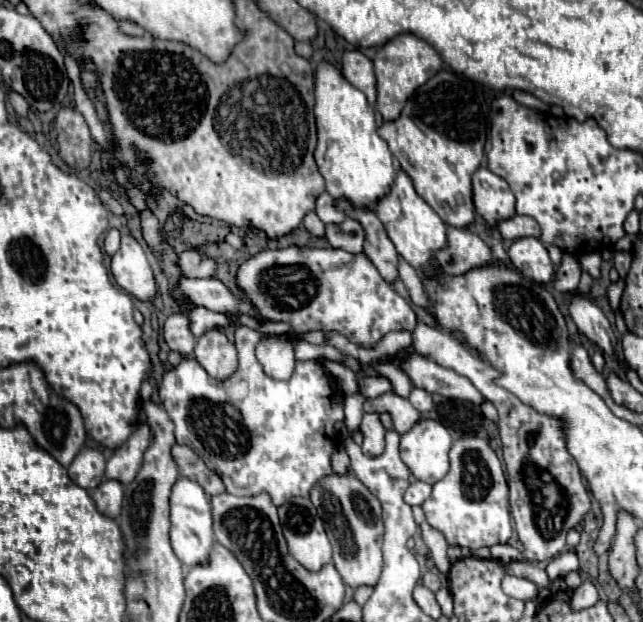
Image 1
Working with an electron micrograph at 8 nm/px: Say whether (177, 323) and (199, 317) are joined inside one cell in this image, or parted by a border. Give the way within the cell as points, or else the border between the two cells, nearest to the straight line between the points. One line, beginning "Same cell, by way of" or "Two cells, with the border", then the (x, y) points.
Two cells, with the border (181, 311), (184, 311), (188, 315), (188, 318), (190, 319), (190, 328), (192, 329), (192, 334), (194, 334), (196, 338)

